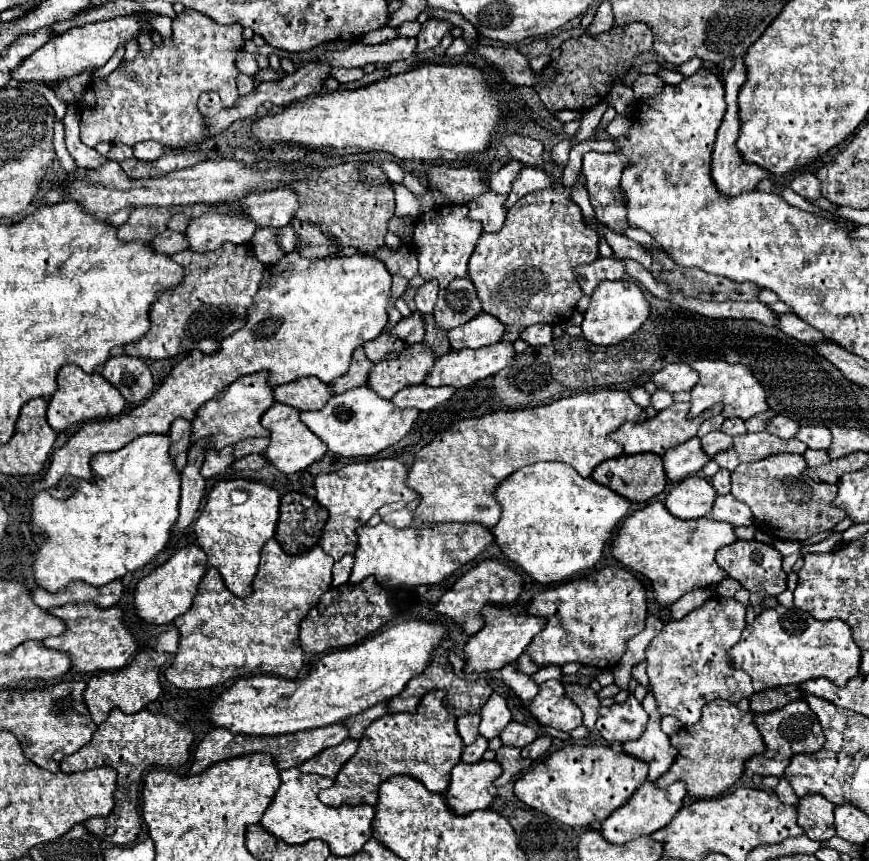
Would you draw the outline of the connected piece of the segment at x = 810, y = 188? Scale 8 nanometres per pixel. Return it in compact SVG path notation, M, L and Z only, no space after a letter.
M800 173L800 175L796 175L792 179L790 187L798 195L802 195L804 199L808 199L808 201L816 201L816 199L822 197L822 193L820 193L820 181L812 173Z

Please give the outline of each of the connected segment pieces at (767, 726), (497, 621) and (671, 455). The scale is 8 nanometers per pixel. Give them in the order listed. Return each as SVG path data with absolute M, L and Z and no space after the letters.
M804 699L792 701L782 709L770 711L770 713L756 713L754 715L754 725L758 727L758 731L762 733L764 745L766 749L760 755L754 755L746 761L746 767L762 777L774 775L774 777L782 777L786 767L790 765L792 755L796 753L814 753L824 745L824 733L822 727L814 715L814 711L808 707L808 703Z
M486 605L486 609L482 609L484 627L476 635L472 635L464 647L464 673L484 673L502 669L504 665L512 663L520 653L524 653L534 635L542 631L546 623L542 617L532 617L522 611L514 613L512 609L514 607L496 605Z
M694 437L664 453L662 457L664 473L672 483L678 483L686 479L688 475L698 473L708 463L708 459L710 457L706 457L706 453L700 447L700 439Z

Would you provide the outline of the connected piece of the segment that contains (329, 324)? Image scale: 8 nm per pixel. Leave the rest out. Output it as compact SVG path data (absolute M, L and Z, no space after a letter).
M288 253L284 255L276 265L272 265L270 269L264 271L264 279L260 281L260 289L254 295L254 303L252 309L248 309L246 315L246 323L242 329L238 329L236 333L232 333L230 337L226 337L220 345L220 349L212 355L204 355L198 353L194 349L194 353L188 353L186 359L182 359L172 373L164 379L164 383L138 407L130 409L126 415L120 413L118 417L110 417L110 419L98 419L98 421L88 421L84 423L78 433L74 433L64 447L56 449L52 455L52 463L44 475L42 481L36 481L30 491L28 497L32 499L36 491L50 491L54 497L62 499L68 497L70 491L68 489L54 489L56 483L70 475L70 477L78 477L78 479L90 479L92 477L92 469L90 469L90 459L94 453L100 451L118 451L124 445L128 445L130 441L134 441L140 435L148 435L148 433L168 433L170 425L174 419L188 419L192 421L196 417L196 411L210 399L214 399L218 393L222 393L228 385L232 385L238 377L250 375L250 373L258 373L258 371L268 371L270 377L270 385L282 385L282 383L290 383L296 381L300 377L318 377L324 383L330 383L332 379L340 377L342 373L346 373L348 365L350 365L350 357L354 353L354 349L358 345L364 345L366 341L372 341L374 337L378 337L386 323L388 323L388 305L390 305L390 273L384 267L382 261L374 259L374 257L362 257L362 255L352 255L352 257L326 257L326 259L304 259L298 253Z

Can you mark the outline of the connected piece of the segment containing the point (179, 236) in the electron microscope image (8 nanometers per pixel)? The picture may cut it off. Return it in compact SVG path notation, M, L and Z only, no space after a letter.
M164 231L160 233L152 243L150 247L156 251L156 253L162 253L162 255L174 255L174 253L180 253L188 247L188 241L184 237L184 233L172 233L172 231Z

